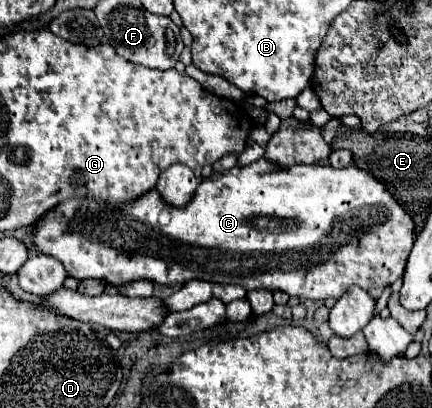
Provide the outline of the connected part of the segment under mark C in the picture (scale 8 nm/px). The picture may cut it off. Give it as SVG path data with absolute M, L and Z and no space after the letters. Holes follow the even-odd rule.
M264 157L244 169L236 165L226 173L212 173L198 185L186 209L166 205L156 189L124 207L110 207L92 199L68 199L38 221L34 235L36 247L44 255L62 261L68 275L78 281L92 277L110 285L122 285L148 279L162 285L176 285L204 279L212 283L234 283L246 291L284 289L290 297L312 301L340 299L352 285L364 291L392 285L404 275L414 241L416 225L412 215L368 171L356 165L344 169L330 165L278 169ZM166 209L170 211L170 221L162 225L158 217Z

